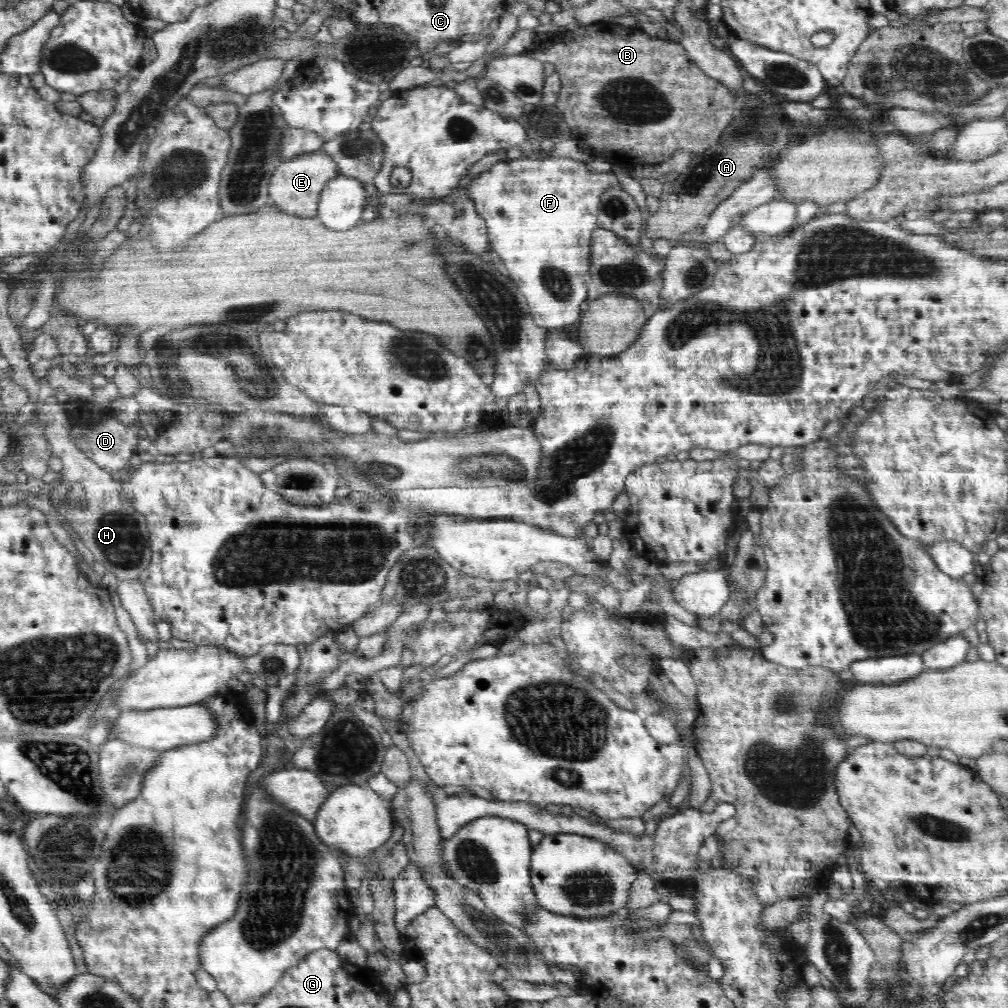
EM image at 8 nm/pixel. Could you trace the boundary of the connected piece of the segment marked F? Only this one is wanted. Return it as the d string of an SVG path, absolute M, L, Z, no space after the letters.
M552 157L543 159L509 159L500 160L494 166L491 166L485 172L482 172L475 179L471 179L470 184L467 186L467 196L474 201L476 212L486 220L488 226L488 238L492 242L492 248L494 252L504 260L504 268L506 268L506 274L516 283L518 290L525 296L530 312L532 313L532 319L537 326L543 327L544 329L564 328L568 325L573 325L577 321L580 321L582 315L582 304L588 299L587 292L590 289L589 285L589 268L591 263L591 240L593 232L599 227L598 226L598 212L601 196L606 190L609 190L612 186L618 185L614 173L609 172L594 172L588 170L586 163L574 160L568 157Z

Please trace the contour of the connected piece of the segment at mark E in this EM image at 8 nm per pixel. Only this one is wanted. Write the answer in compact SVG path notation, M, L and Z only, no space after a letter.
M321 151L300 154L292 160L280 163L272 173L268 194L272 204L292 216L317 216L317 204L326 184L340 176L337 164Z

